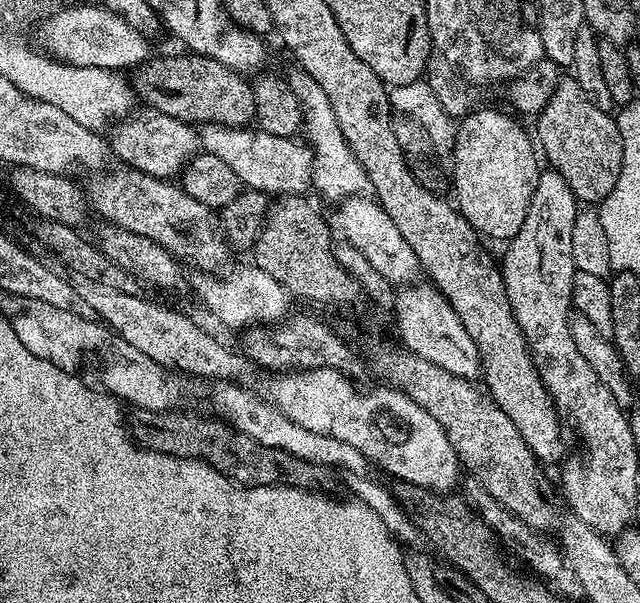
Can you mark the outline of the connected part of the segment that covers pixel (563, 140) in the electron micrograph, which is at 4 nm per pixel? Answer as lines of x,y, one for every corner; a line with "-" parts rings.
564,75
534,125
534,137
543,160
548,160
551,169
566,179
566,187
570,187
577,202
599,203
607,199
610,191
614,191
614,183
618,183
624,158
622,135
615,116
609,110
594,107
582,87
578,87
576,78

